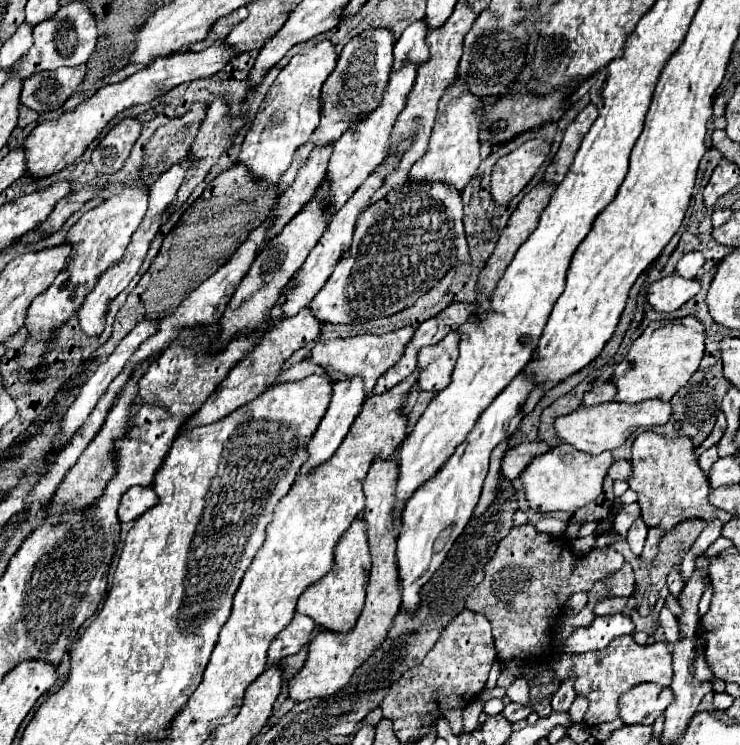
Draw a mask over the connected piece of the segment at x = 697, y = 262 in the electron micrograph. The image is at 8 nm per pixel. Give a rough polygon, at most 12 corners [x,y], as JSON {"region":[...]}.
{"region":[[688,252],[680,258],[676,272],[684,278],[696,278],[704,256]]}

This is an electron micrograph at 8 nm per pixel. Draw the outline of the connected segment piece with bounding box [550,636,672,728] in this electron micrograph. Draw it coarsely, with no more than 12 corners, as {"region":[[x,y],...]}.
{"region":[[614,638],[604,650],[558,654],[554,676],[576,674],[590,728],[618,718],[618,700],[642,682],[670,686],[664,642]]}

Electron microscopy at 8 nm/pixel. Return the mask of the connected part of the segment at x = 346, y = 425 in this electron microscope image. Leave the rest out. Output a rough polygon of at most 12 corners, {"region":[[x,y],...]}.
{"region":[[360,376],[334,384],[300,474],[326,462],[368,398]]}

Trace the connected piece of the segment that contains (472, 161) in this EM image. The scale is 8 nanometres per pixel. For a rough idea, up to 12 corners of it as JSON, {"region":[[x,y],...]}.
{"region":[[456,78],[408,182],[462,192],[480,166],[480,98]]}

